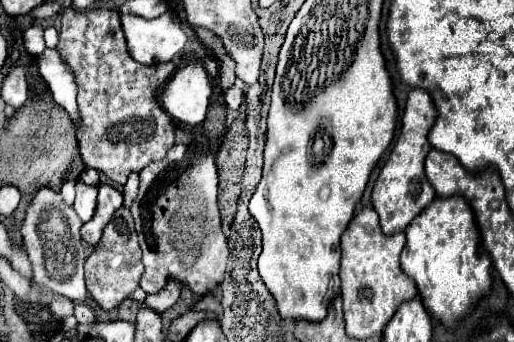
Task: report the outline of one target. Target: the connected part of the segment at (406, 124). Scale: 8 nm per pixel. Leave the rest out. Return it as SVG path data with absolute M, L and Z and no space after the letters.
M412 90L408 94L408 102L402 114L402 128L398 140L372 190L372 206L380 216L380 228L388 236L404 232L406 226L436 198L434 188L430 186L424 174L424 158L430 152L428 132L434 124L434 118L436 118L436 108L430 100L430 94L424 90Z

